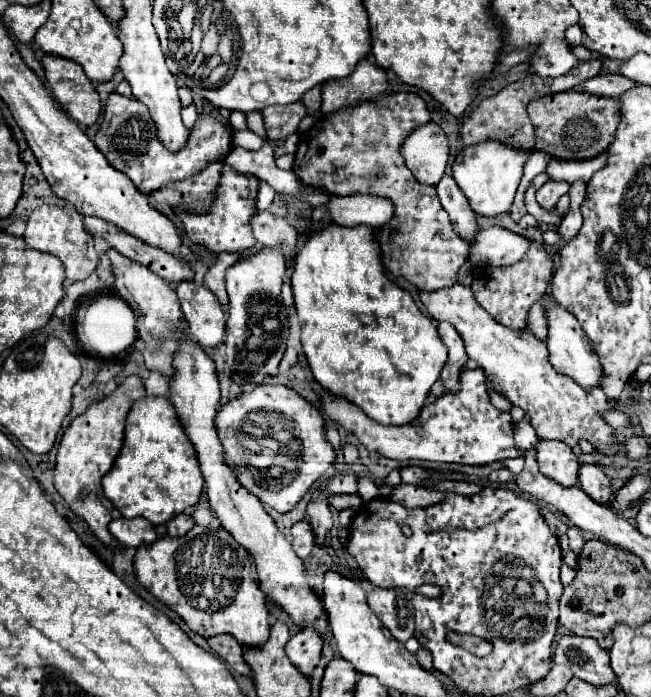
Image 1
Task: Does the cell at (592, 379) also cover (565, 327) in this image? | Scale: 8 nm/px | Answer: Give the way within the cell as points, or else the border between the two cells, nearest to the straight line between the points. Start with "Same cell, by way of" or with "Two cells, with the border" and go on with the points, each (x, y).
Same cell, by way of (575, 353)

